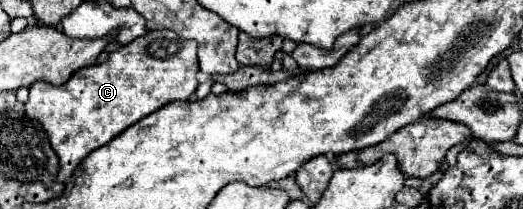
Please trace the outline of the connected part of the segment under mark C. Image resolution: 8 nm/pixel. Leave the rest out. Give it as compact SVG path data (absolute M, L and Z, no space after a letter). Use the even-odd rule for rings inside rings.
M149 31L145 37L139 37L115 51L109 53L107 61L91 67L83 67L75 71L63 85L47 85L45 81L37 81L31 85L29 101L25 103L27 117L39 121L49 135L51 147L59 157L59 173L57 181L65 183L77 169L77 165L101 145L107 145L113 137L125 131L129 125L137 123L139 119L147 117L149 113L157 111L159 107L171 103L173 99L191 99L197 89L197 43L181 39L173 31Z

